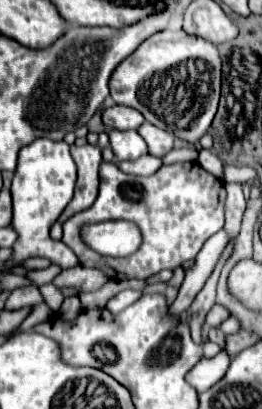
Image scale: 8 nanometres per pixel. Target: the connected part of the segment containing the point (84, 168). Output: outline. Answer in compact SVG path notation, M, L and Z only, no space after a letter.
M72 145L72 157L78 165L78 183L74 199L60 215L60 223L78 211L88 209L98 197L98 167L102 163L102 151L98 145Z

